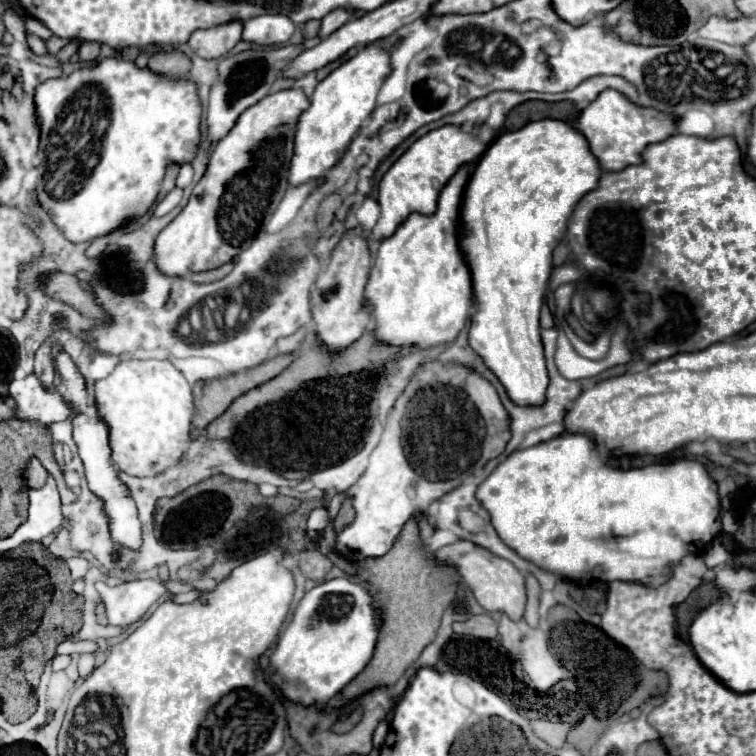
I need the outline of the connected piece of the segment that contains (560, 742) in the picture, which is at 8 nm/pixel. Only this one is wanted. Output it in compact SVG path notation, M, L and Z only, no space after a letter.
M532 720L532 730L538 738L542 738L552 748L562 748L566 742L566 736L570 732L570 724L554 724L546 720Z

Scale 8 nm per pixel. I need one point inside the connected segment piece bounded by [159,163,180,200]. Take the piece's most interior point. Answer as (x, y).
(172, 171)

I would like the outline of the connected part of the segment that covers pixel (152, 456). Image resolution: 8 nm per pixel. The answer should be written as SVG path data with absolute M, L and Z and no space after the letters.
M128 358L120 362L114 372L98 380L94 384L96 392L96 404L110 428L110 446L112 446L112 460L118 464L122 472L128 476L156 476L164 472L166 468L180 462L188 448L188 432L190 422L194 414L194 402L192 402L192 390L182 372L178 372L168 360L136 360Z

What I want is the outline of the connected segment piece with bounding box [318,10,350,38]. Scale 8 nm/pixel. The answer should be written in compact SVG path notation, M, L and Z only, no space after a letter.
M332 10L328 16L322 18L322 26L320 26L320 32L318 36L320 38L326 38L330 36L332 32L336 32L340 26L344 26L350 18L350 12L348 10Z

